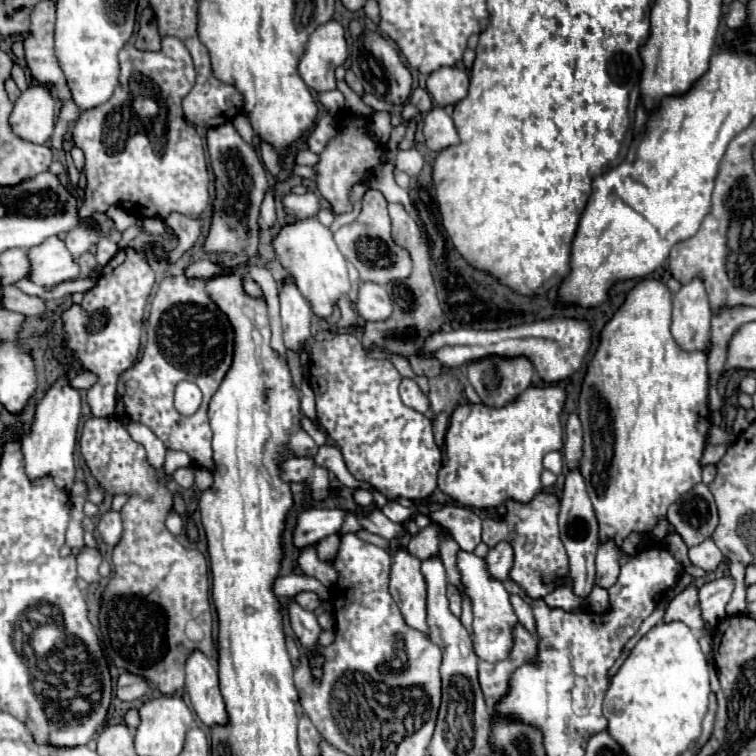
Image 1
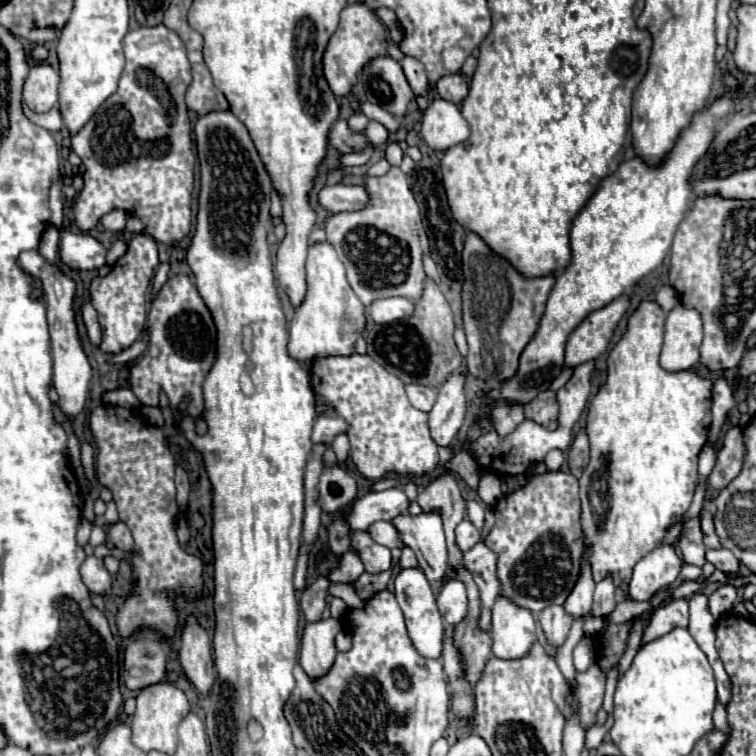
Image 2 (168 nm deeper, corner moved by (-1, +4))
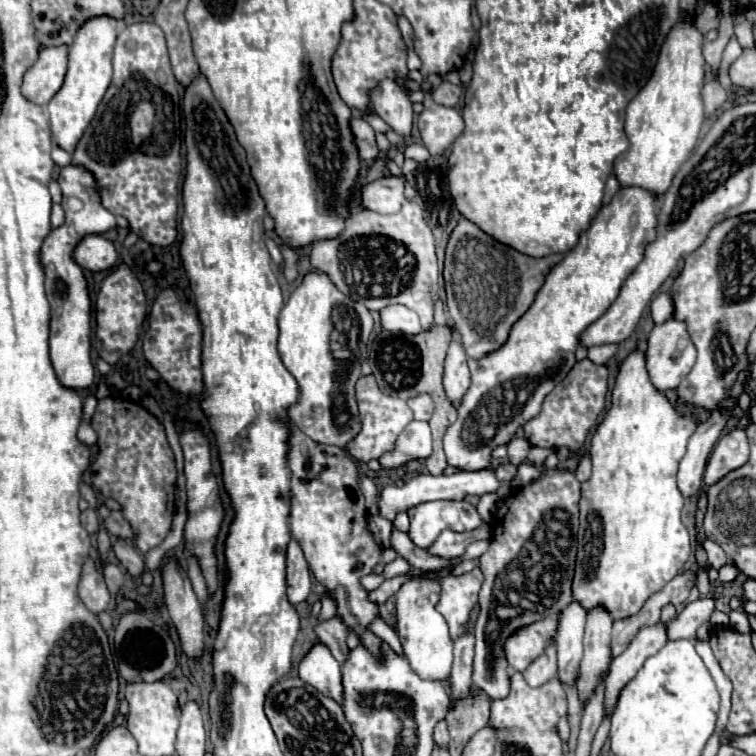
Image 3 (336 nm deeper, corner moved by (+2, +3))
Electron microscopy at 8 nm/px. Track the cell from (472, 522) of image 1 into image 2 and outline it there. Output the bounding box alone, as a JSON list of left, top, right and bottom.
[456,519,480,551]

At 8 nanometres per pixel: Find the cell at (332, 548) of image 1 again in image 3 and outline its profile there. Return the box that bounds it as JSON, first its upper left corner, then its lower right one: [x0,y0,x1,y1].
[315,616,349,664]

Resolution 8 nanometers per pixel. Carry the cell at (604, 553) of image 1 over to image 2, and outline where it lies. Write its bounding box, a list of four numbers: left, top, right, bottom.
[592,577,616,617]

